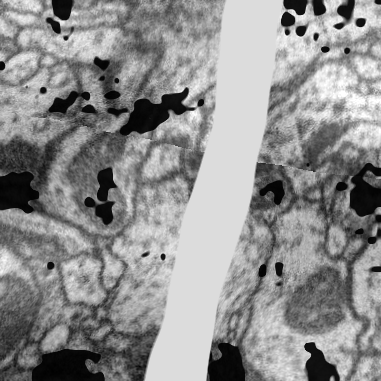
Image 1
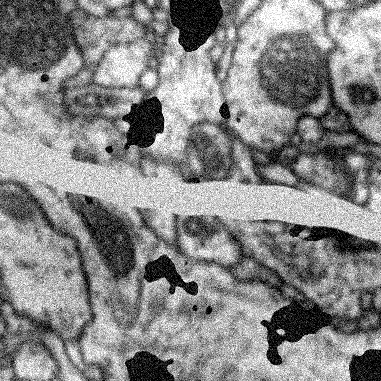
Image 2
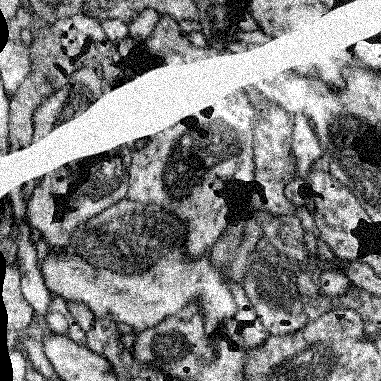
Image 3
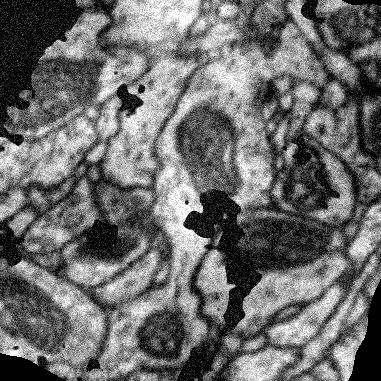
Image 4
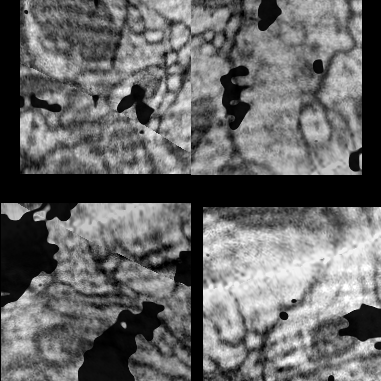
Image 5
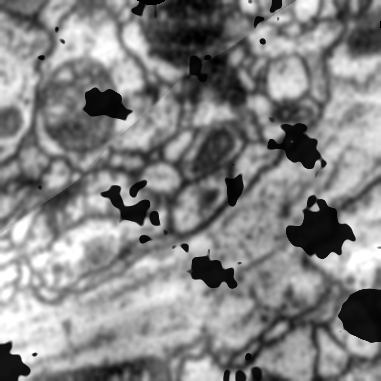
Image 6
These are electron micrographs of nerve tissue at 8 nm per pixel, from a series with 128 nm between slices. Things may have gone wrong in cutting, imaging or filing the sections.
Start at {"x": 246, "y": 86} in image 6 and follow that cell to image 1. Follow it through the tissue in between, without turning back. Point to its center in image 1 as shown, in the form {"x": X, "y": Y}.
{"x": 113, "y": 269}

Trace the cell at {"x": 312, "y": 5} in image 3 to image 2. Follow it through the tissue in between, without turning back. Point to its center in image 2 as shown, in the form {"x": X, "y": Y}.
{"x": 263, "y": 96}

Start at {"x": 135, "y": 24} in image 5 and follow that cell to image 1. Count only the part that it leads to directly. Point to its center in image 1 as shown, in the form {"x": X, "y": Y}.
{"x": 27, "y": 358}

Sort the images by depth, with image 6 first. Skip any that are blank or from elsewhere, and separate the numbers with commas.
6, 2, 1, 5, 4, 3

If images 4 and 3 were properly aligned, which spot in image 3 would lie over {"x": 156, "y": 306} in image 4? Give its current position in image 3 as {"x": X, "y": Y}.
{"x": 190, "y": 322}

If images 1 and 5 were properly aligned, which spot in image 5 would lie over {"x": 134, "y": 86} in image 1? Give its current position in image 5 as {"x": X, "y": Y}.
{"x": 359, "y": 291}

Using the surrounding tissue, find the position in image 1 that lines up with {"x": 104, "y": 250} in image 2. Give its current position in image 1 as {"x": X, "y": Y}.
{"x": 91, "y": 139}

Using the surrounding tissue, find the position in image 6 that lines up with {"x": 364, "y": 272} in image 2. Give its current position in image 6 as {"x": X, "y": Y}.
{"x": 38, "y": 257}

